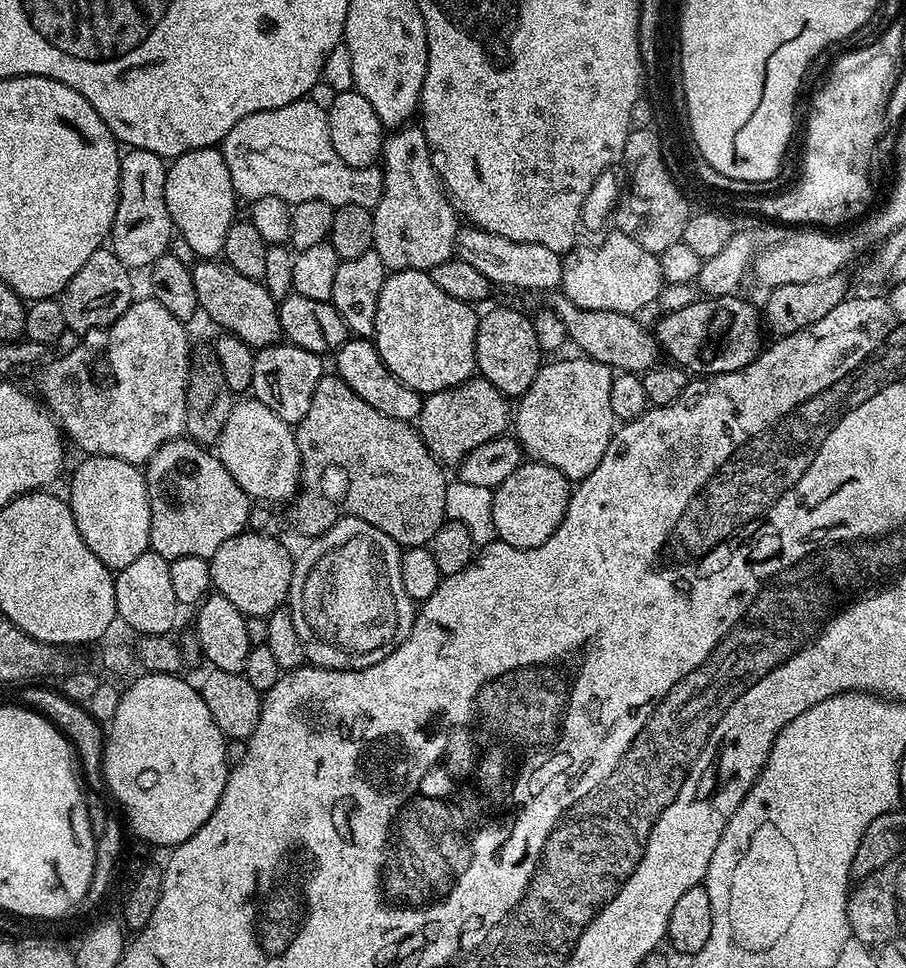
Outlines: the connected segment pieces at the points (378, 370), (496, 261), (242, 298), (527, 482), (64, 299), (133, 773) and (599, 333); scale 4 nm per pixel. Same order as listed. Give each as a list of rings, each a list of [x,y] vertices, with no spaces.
[[[349,338],[340,348],[335,349],[335,356],[335,375],[340,376],[342,382],[346,382],[346,386],[350,386],[350,390],[354,390],[354,394],[358,394],[358,398],[362,398],[362,402],[374,406],[374,410],[386,414],[386,418],[398,418],[409,422],[419,421],[420,411],[424,405],[424,396],[403,384],[388,369],[386,362],[382,362],[375,343],[371,339]]]
[[[461,227],[457,231],[455,255],[461,260],[470,262],[470,266],[474,266],[478,274],[486,274],[486,278],[493,286],[500,287],[501,284],[504,288],[525,288],[528,292],[549,291],[548,293],[559,289],[564,265],[561,253],[546,250],[546,246],[514,242],[484,228],[467,227]]]
[[[196,262],[191,265],[191,270],[199,311],[205,312],[220,327],[220,330],[223,330],[227,335],[242,338],[242,342],[246,342],[254,350],[269,348],[281,339],[278,302],[266,290],[263,282],[254,278],[246,278],[246,274],[238,274],[238,270],[229,268],[224,262]]]
[[[524,462],[493,491],[493,520],[499,539],[511,548],[537,548],[558,530],[568,509],[570,481],[554,466]]]
[[[111,247],[99,248],[70,278],[58,299],[62,306],[62,318],[66,318],[66,329],[69,333],[83,334],[92,332],[96,328],[106,328],[122,315],[133,303],[131,298],[131,271],[114,255]]]
[[[145,671],[141,675],[121,691],[118,710],[107,725],[103,783],[108,784],[113,798],[120,803],[128,828],[132,827],[148,844],[175,846],[186,842],[214,814],[230,771],[226,754],[228,740],[218,730],[218,722],[214,722],[195,683],[187,684],[180,674]]]
[[[556,294],[551,297],[551,311],[562,318],[562,322],[568,331],[568,339],[574,345],[577,344],[579,351],[587,359],[602,362],[616,372],[634,372],[643,374],[651,368],[657,367],[661,359],[660,344],[655,335],[640,324],[635,315],[627,312],[615,312],[614,310],[586,310],[574,306],[574,302],[567,300],[563,294]]]

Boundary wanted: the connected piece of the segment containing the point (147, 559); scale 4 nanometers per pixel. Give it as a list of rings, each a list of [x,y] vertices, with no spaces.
[[[157,552],[138,554],[130,566],[115,573],[114,598],[119,623],[129,624],[140,636],[167,636],[176,624],[178,605],[174,598],[174,585],[170,583],[170,562]]]

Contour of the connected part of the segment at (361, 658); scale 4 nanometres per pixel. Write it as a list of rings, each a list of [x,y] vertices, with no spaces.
[[[344,516],[323,534],[309,539],[301,556],[295,557],[286,607],[292,612],[294,630],[302,638],[309,665],[353,672],[356,668],[374,666],[401,644],[410,634],[417,609],[402,586],[401,547],[382,530],[362,522],[356,516]]]

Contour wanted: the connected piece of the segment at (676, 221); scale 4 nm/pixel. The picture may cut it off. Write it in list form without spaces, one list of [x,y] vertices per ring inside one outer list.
[[[652,128],[629,131],[622,164],[623,167],[632,168],[632,173],[628,176],[628,189],[625,187],[616,201],[615,227],[622,234],[634,238],[634,242],[638,242],[638,246],[647,252],[659,254],[681,243],[690,215],[689,197],[676,184],[671,170],[663,160],[659,135]]]

